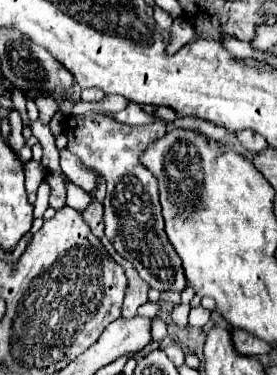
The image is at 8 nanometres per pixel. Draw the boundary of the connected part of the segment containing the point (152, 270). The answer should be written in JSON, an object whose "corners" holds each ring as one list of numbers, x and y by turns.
{"corners":[[106,114,100,120,78,118,74,126,68,126,66,148,76,154,86,166,96,168,108,180,108,192,104,200,104,234,114,244,118,254,134,264,134,268,150,288,156,288,160,292,180,292,186,286,186,278,182,262,164,232,158,202,158,184,154,174,140,162,146,146,152,146,164,134,166,126,162,122,154,122,148,126,128,126]]}

